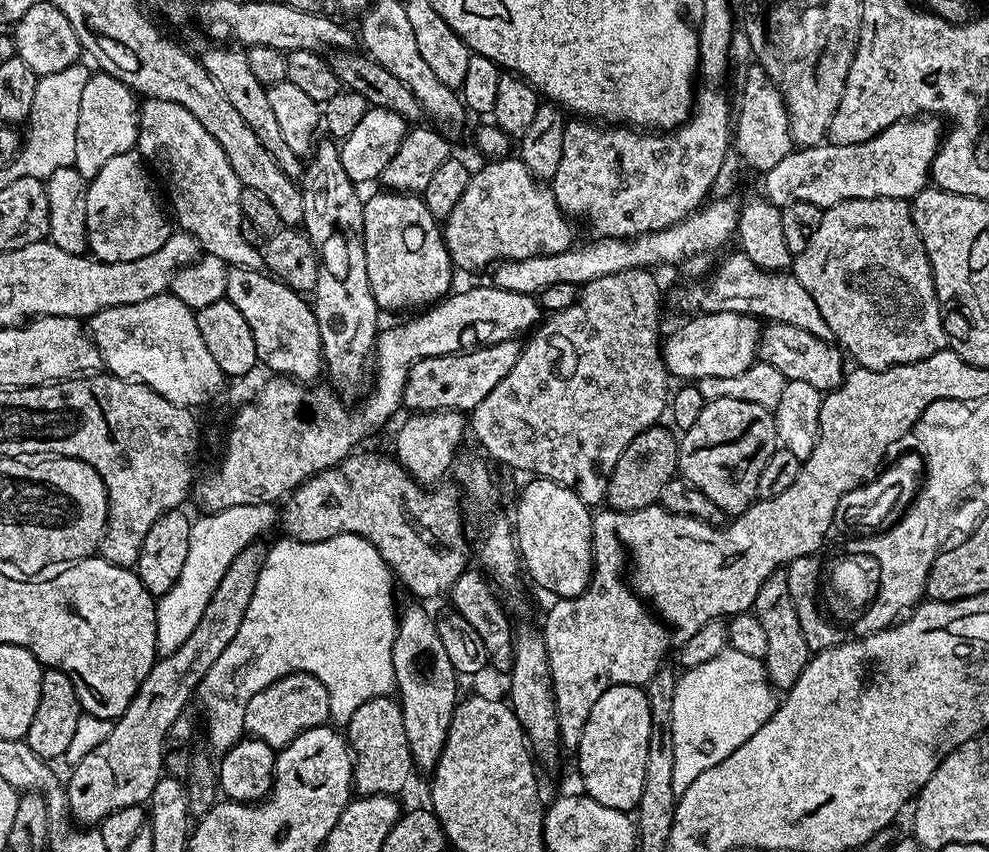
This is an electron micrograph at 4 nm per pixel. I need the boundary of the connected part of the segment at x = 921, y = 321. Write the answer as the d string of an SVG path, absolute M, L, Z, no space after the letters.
M894 198L844 200L841 204L835 204L832 208L824 209L822 223L818 225L818 230L814 230L814 238L810 238L810 242L806 242L806 250L802 250L802 254L794 257L790 268L798 278L798 282L802 282L802 286L806 286L810 298L814 298L814 306L818 306L818 310L822 310L822 318L826 318L826 326L830 326L832 331L832 340L849 357L852 355L859 367L870 370L886 370L893 368L896 364L909 364L910 362L925 360L949 347L948 332L944 329L944 316L940 313L942 302L938 298L934 286L934 274L930 266L930 258L926 254L926 246L922 246L922 238L912 221L912 205L907 200L895 200Z

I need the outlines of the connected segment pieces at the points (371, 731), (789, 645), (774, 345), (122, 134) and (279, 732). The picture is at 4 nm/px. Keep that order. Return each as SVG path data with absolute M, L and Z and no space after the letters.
M392 696L370 698L370 702L362 702L358 710L348 720L346 739L352 749L352 783L360 796L396 796L408 784L414 773L410 742L406 742L406 726L402 726L402 710L399 699Z
M777 570L762 582L762 590L758 590L758 598L754 605L754 615L762 622L762 631L766 633L766 654L764 655L764 670L768 673L768 681L773 689L791 690L794 682L808 668L810 653L806 646L806 638L802 634L802 626L798 622L798 614L794 611L794 602L790 598L788 573Z
M765 323L760 334L758 356L763 363L774 366L774 370L781 372L785 380L806 382L822 394L834 391L844 382L846 375L845 357L841 349L835 343L814 338L814 334L809 334L806 330L798 330L798 326Z
M105 72L89 75L86 90L82 90L82 106L78 106L78 130L74 138L74 166L86 181L92 180L118 154L136 147L140 129L140 110L137 93L123 82Z
M295 672L283 676L278 682L266 686L266 690L258 690L250 702L246 702L246 718L244 732L251 739L266 742L274 750L285 748L298 734L311 728L322 728L330 720L330 694L318 678L305 672Z

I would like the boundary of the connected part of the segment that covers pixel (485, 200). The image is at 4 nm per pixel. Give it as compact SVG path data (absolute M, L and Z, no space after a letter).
M492 158L472 172L466 194L462 194L462 198L458 198L458 206L450 210L448 219L443 221L442 231L453 265L459 271L461 268L464 272L480 272L505 260L525 260L567 252L574 244L572 227L573 221L558 206L551 187L535 180L522 161L518 158Z

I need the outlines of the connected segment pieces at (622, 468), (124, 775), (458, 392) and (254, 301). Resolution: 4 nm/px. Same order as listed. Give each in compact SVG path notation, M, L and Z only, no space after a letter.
M659 424L652 425L638 434L634 438L634 442L626 446L626 450L622 452L618 458L618 466L611 472L610 482L607 484L607 494L605 503L611 511L630 513L637 512L640 509L653 507L660 499L662 488L666 486L666 482L672 480L677 473L679 467L679 439L669 427Z
M255 542L242 549L218 584L190 638L178 650L157 659L150 674L142 678L138 694L134 694L130 706L126 706L120 719L109 727L112 729L104 740L98 741L77 762L72 777L66 780L68 811L73 821L96 826L114 814L114 810L122 810L122 806L147 805L151 801L154 786L158 786L166 772L166 742L172 726L180 720L184 707L191 700L193 703L204 675L222 658L222 650L234 642L234 634L238 634L238 626L242 626L242 618L246 618L258 574L264 565L266 548L262 544Z
M514 339L498 342L494 346L476 348L473 352L458 352L455 356L431 356L416 361L406 378L403 407L412 408L408 410L413 413L441 410L471 413L472 409L478 406L478 402L482 402L482 398L486 398L486 394L490 394L490 390L494 390L494 386L498 386L498 382L502 382L502 378L506 378L510 370L514 370L514 362L518 362L521 347L521 341Z
M229 267L226 278L226 298L242 313L242 318L250 326L250 334L254 334L256 359L261 365L272 371L276 376L287 376L301 382L316 382L322 376L324 368L324 351L322 338L318 334L318 318L314 314L311 303L301 293L264 270L250 270L249 268Z

